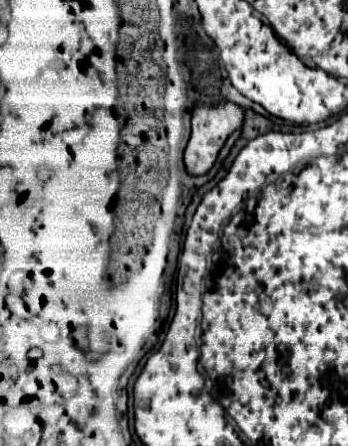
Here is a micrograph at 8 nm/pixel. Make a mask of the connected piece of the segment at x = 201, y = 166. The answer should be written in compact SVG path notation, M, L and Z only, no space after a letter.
M235 103L219 107L195 107L193 131L185 149L185 165L191 175L203 175L211 169L225 139L243 123L243 109Z

